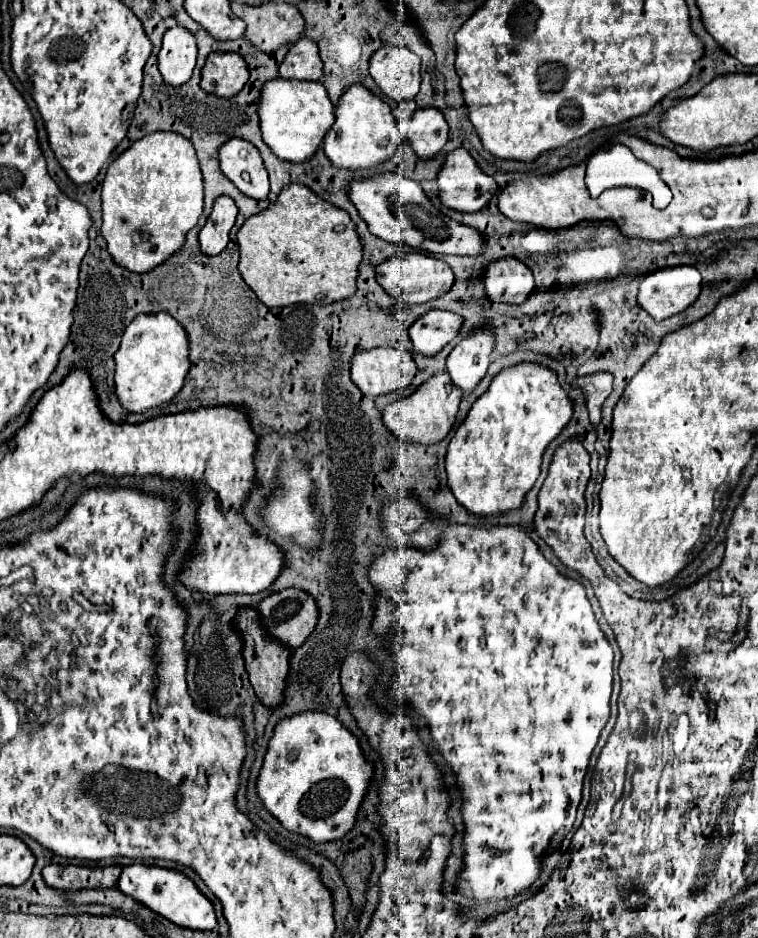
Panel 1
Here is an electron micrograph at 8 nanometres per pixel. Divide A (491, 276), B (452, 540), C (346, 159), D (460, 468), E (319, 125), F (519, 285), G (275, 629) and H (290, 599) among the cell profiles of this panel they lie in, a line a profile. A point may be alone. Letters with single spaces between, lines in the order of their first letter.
A F
B
C
D
E
G H

